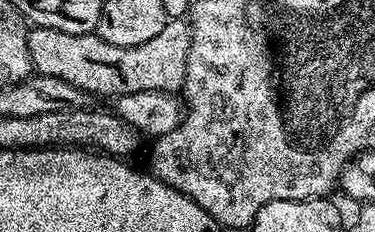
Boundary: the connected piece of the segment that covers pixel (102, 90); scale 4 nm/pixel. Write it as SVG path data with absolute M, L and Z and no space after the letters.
M182 18L169 19L167 25L162 28L162 33L158 33L158 37L146 41L146 45L134 45L133 47L110 45L110 41L102 41L95 33L79 35L78 33L62 33L62 29L33 26L28 33L28 48L30 49L30 61L39 74L62 77L62 81L70 81L70 85L87 91L92 97L96 95L119 97L139 91L179 92L184 86L186 59L190 53L191 40L189 20Z

